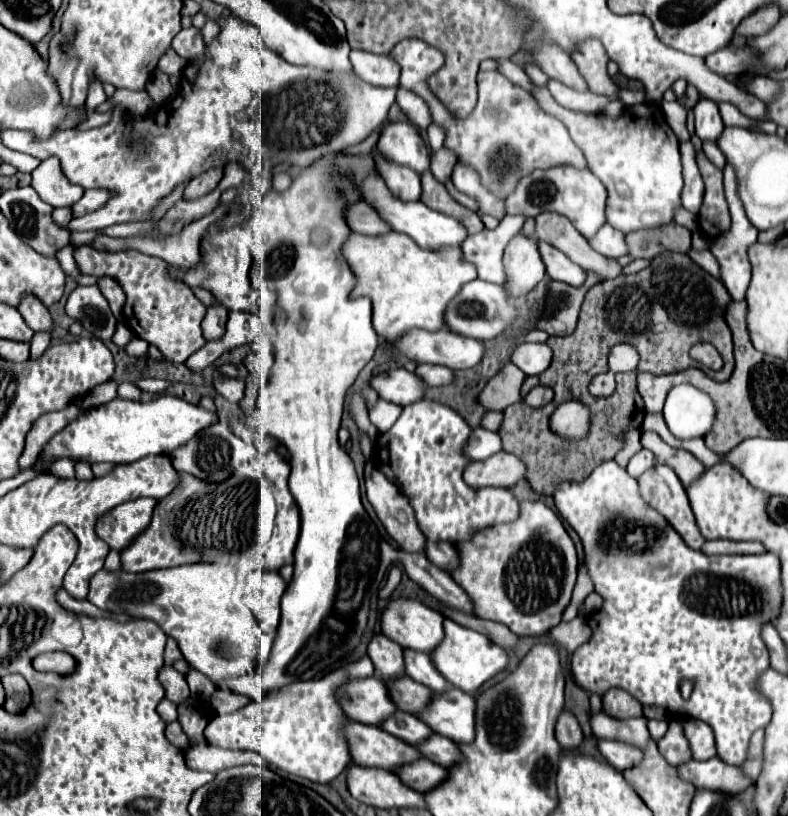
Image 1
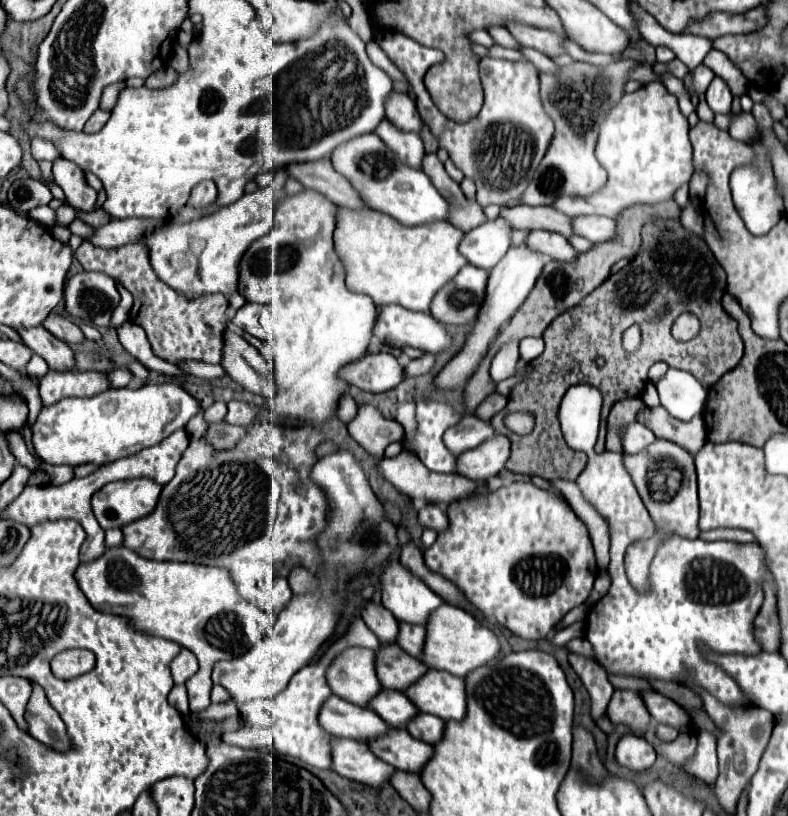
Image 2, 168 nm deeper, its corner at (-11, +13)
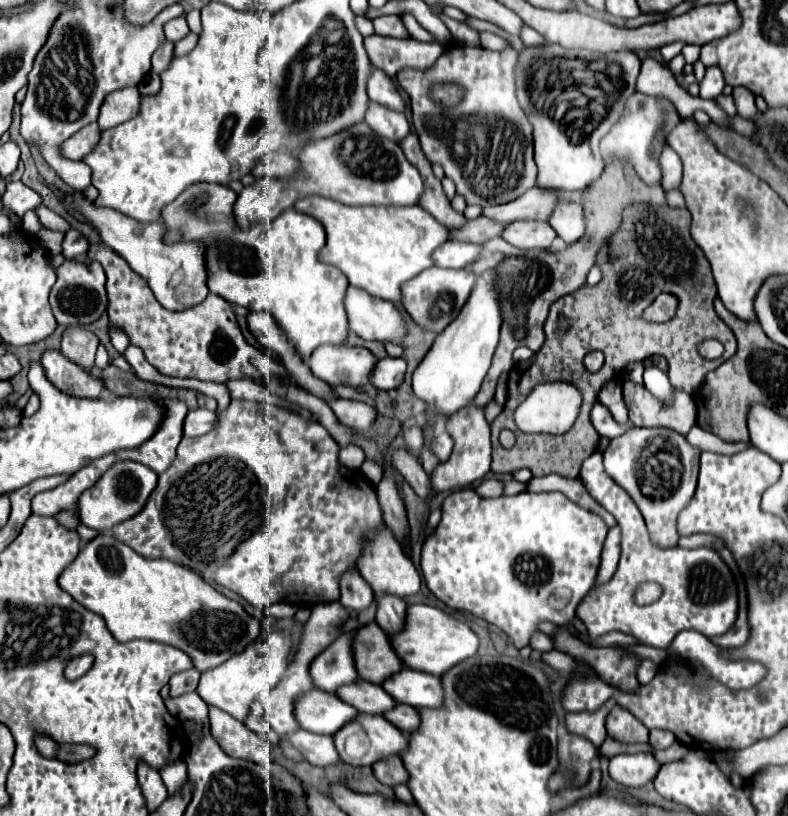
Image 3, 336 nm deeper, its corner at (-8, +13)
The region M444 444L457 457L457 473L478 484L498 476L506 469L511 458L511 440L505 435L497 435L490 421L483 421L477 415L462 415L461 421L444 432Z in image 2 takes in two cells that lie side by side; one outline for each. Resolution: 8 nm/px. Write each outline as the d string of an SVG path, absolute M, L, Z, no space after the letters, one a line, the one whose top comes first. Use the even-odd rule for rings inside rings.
M462 415L458 424L444 432L443 440L449 451L459 457L495 435L497 432L490 421L483 421L477 415Z
M495 435L457 457L457 473L478 484L498 476L511 458L511 440Z

